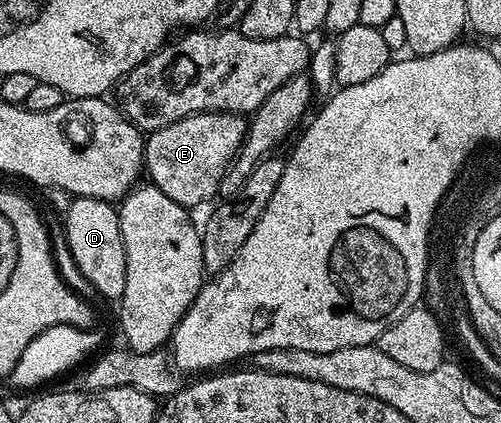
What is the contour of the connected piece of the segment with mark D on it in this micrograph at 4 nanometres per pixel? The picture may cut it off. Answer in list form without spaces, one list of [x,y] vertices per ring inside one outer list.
[[[74,197],[71,207],[63,214],[65,232],[63,238],[68,245],[79,271],[86,276],[97,292],[97,297],[120,302],[123,287],[127,287],[127,259],[123,247],[123,235],[119,227],[117,209],[110,202],[94,197]]]

